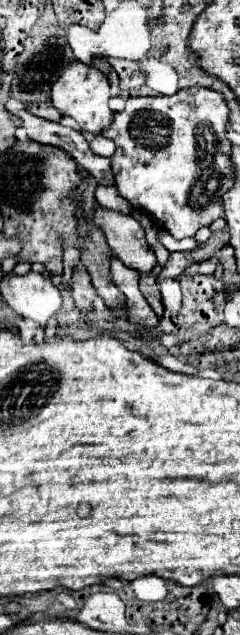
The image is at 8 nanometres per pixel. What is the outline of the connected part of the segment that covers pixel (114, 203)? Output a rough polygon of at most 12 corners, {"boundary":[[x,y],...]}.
{"boundary":[[99,184],[95,198],[103,208],[123,214],[131,204],[117,196],[115,186]]}

